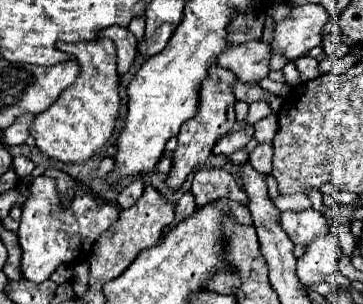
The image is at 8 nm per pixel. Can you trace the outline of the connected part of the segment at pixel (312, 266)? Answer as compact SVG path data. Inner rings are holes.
M332 227L328 235L314 239L308 245L304 257L298 259L296 275L298 275L300 283L306 287L322 283L328 275L338 271L340 255L342 255L342 249L340 249L336 231Z

